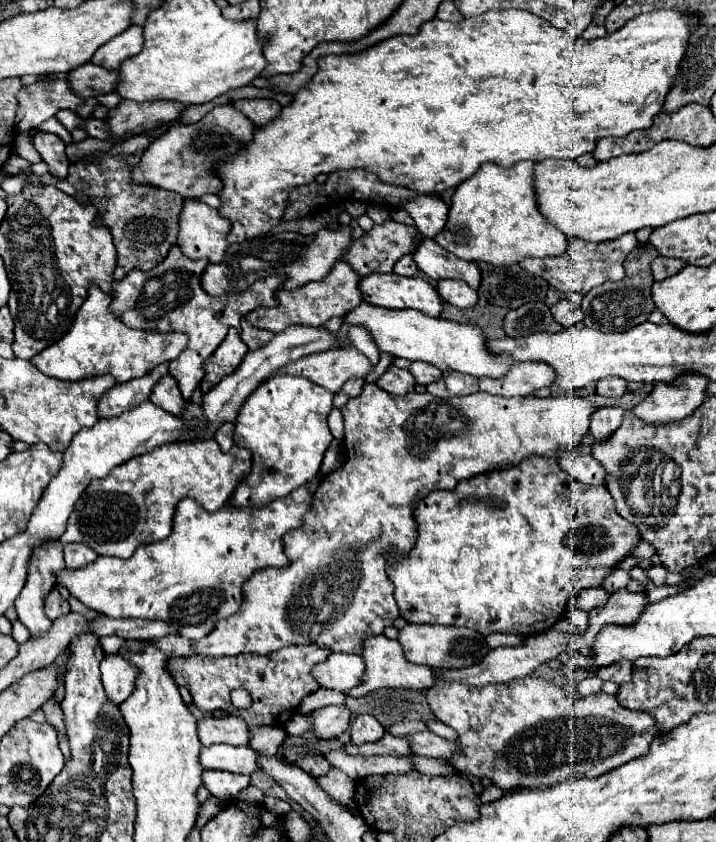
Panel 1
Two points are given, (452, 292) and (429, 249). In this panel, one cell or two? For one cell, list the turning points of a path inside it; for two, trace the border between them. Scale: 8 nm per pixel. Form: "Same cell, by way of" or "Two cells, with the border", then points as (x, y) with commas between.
Two cells, with the border (435, 283), (444, 279), (457, 279), (463, 280), (463, 282), (466, 282), (471, 288), (478, 290)

